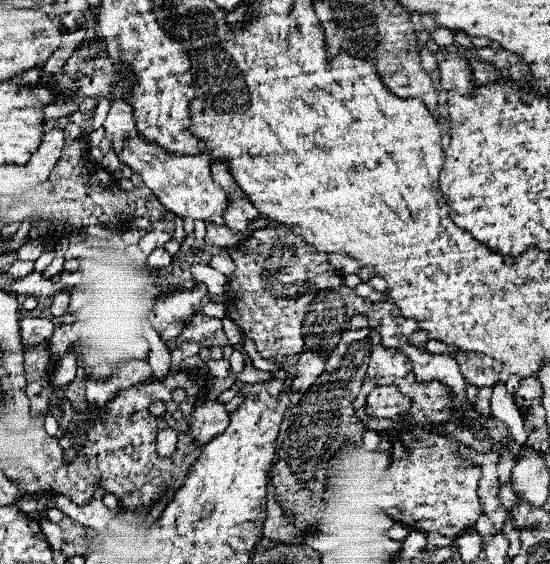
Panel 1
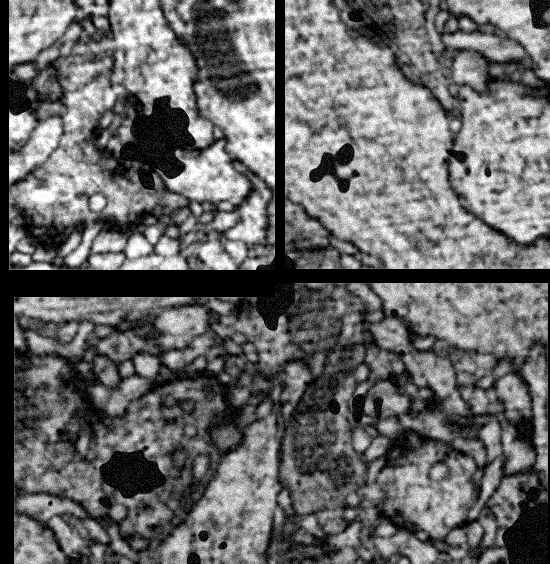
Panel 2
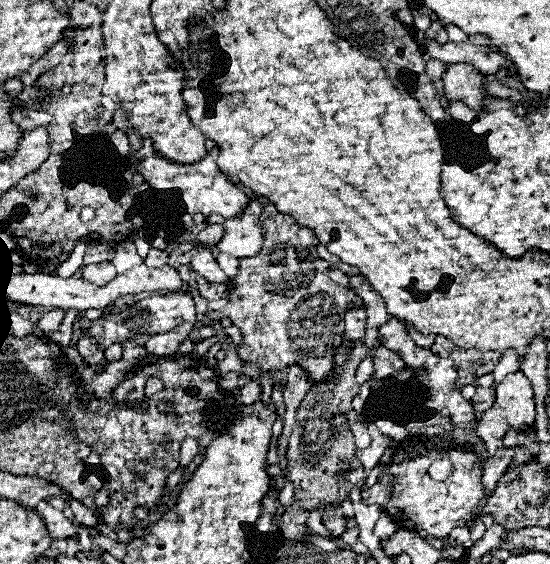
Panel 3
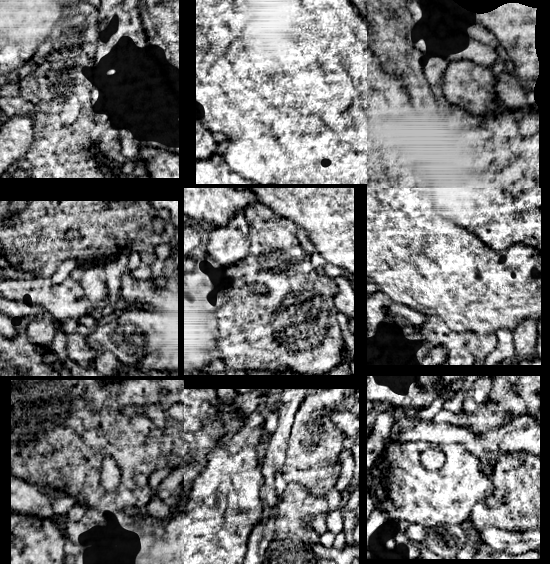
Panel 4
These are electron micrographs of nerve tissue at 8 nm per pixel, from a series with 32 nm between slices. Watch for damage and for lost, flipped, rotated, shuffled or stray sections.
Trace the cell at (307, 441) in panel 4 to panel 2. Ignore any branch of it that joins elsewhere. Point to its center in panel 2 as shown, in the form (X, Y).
(319, 466)

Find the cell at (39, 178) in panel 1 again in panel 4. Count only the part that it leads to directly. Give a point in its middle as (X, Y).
(15, 137)

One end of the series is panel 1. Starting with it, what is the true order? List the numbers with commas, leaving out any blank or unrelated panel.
1, 2, 3, 4

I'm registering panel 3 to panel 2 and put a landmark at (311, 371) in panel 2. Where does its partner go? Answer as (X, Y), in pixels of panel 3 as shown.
(314, 370)

